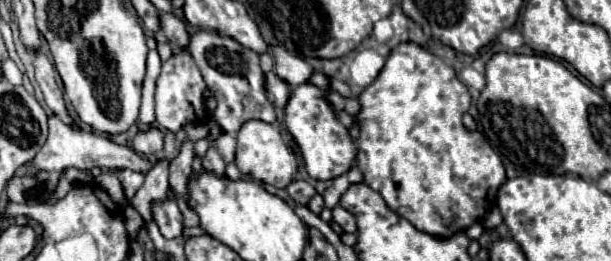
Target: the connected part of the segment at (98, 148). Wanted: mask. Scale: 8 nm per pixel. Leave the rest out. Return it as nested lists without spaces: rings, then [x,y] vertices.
[[[50,117],[48,125],[50,125],[50,135],[48,135],[44,147],[40,149],[40,153],[32,161],[42,171],[62,173],[70,167],[82,169],[82,171],[88,171],[92,167],[108,167],[108,169],[132,169],[132,171],[138,171],[138,173],[148,173],[152,169],[152,163],[146,157],[132,151],[130,147],[116,145],[110,139],[98,137],[98,135],[88,133],[84,129],[76,129],[76,127],[60,121],[58,117]]]

